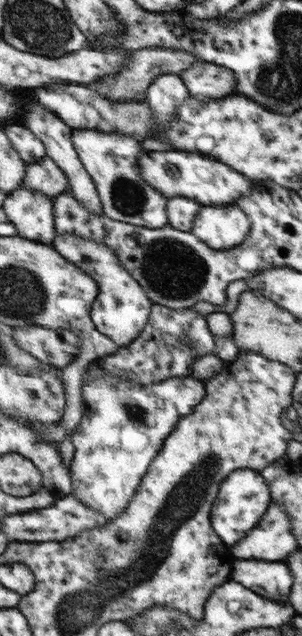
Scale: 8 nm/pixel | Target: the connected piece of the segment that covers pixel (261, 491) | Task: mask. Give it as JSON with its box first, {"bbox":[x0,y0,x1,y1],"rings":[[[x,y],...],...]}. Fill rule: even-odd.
{"bbox":[214,469,271,546],"rings":[[[250,469],[234,471],[234,476],[230,476],[230,480],[222,483],[222,500],[214,504],[214,532],[227,546],[240,542],[261,522],[271,502],[270,486],[259,471]]]}

